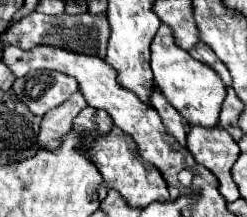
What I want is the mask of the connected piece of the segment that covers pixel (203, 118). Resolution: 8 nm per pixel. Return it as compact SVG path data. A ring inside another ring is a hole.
M161 23L151 43L151 69L153 69L155 85L167 97L167 101L183 115L187 123L205 125L205 127L217 125L221 103L227 95L221 77L211 67L203 65L201 61L195 61L187 51L183 51L175 43L173 29L165 23Z

